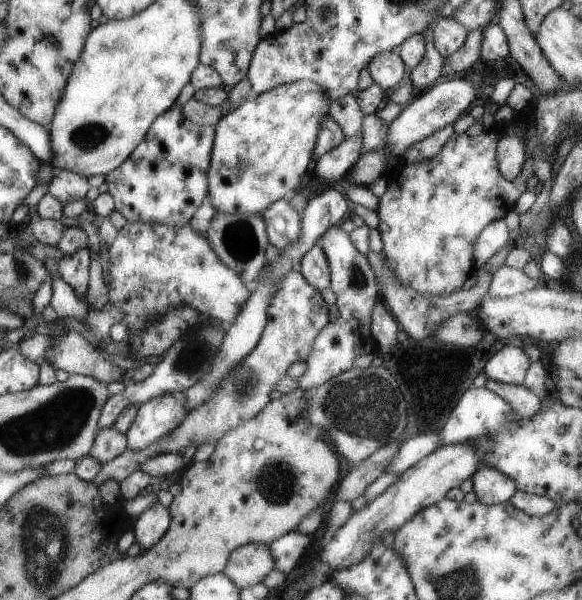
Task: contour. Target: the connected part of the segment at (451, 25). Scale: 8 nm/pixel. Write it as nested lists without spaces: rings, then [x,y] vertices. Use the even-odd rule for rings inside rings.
[[[444,16],[434,26],[434,46],[444,58],[458,52],[467,39],[469,30],[450,16]]]

